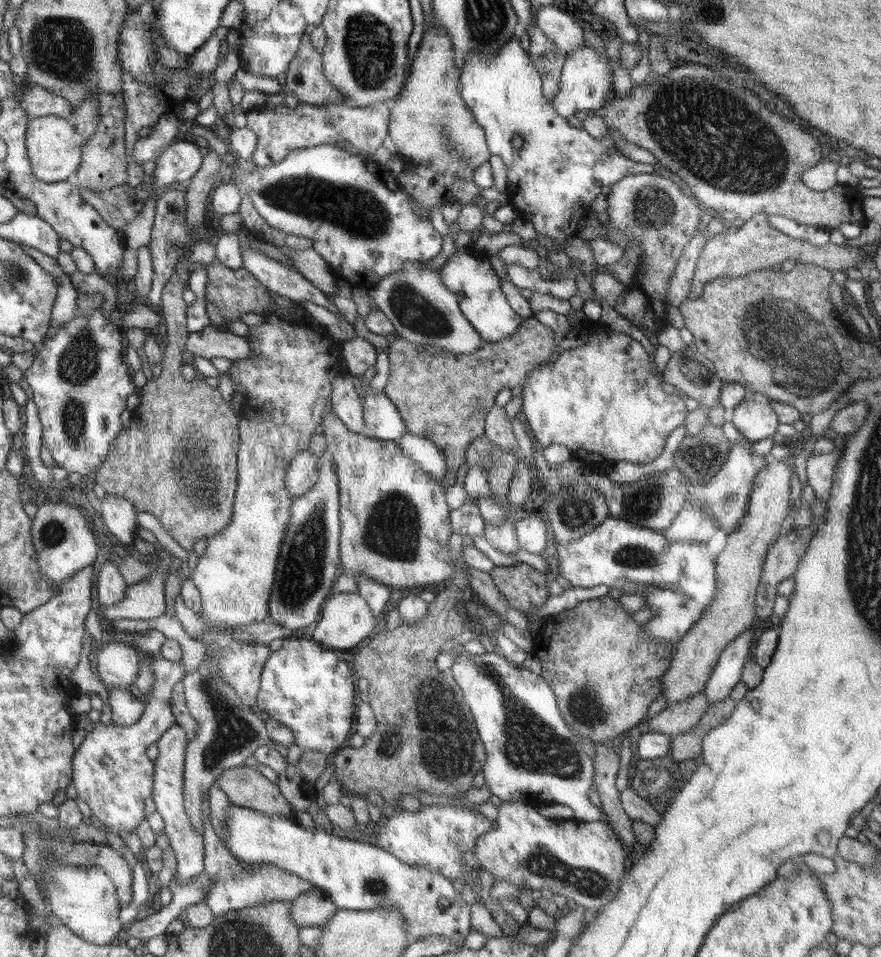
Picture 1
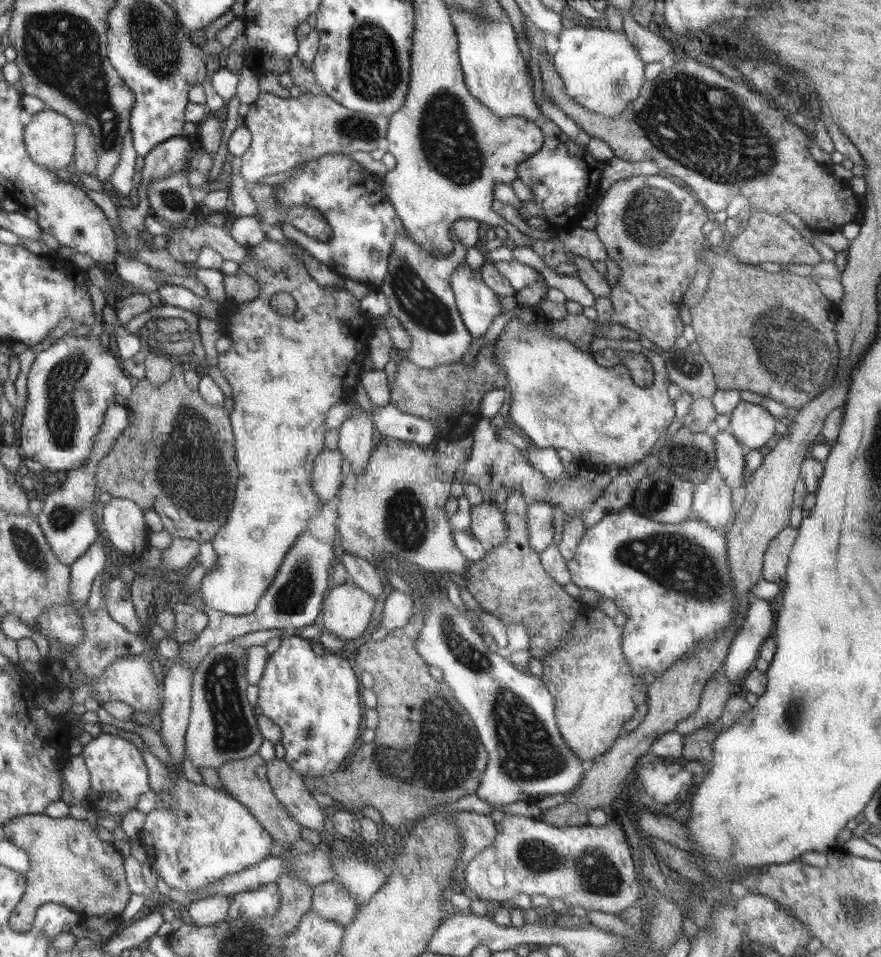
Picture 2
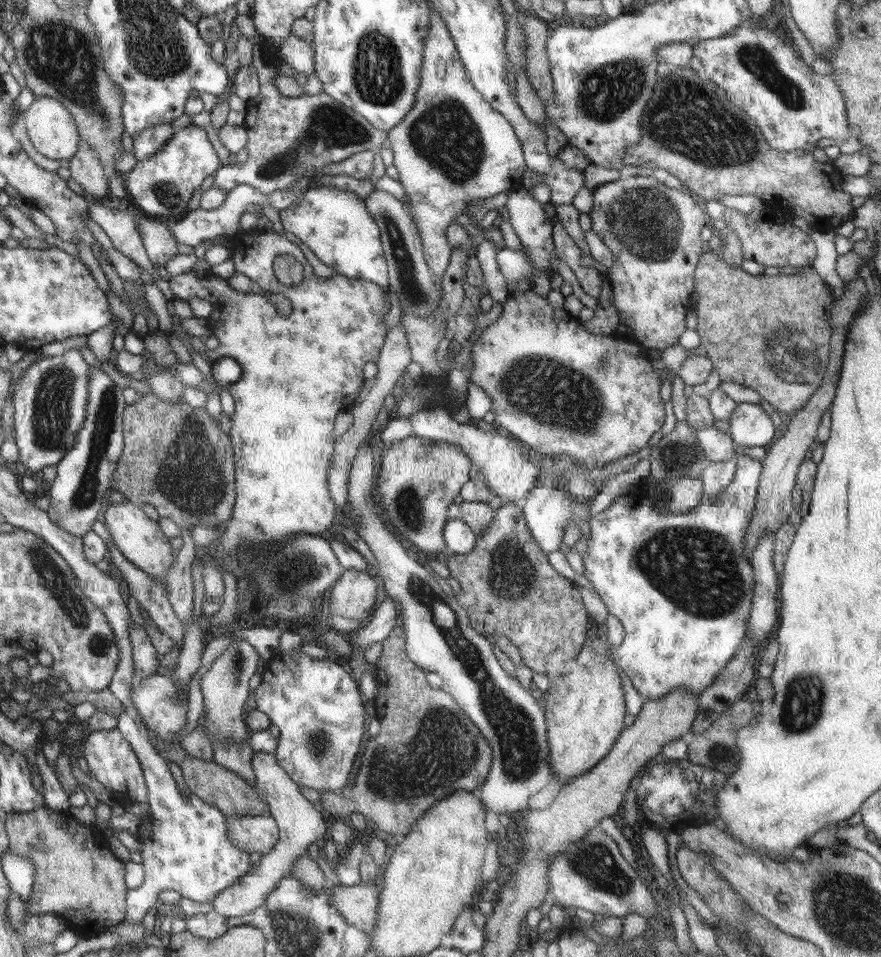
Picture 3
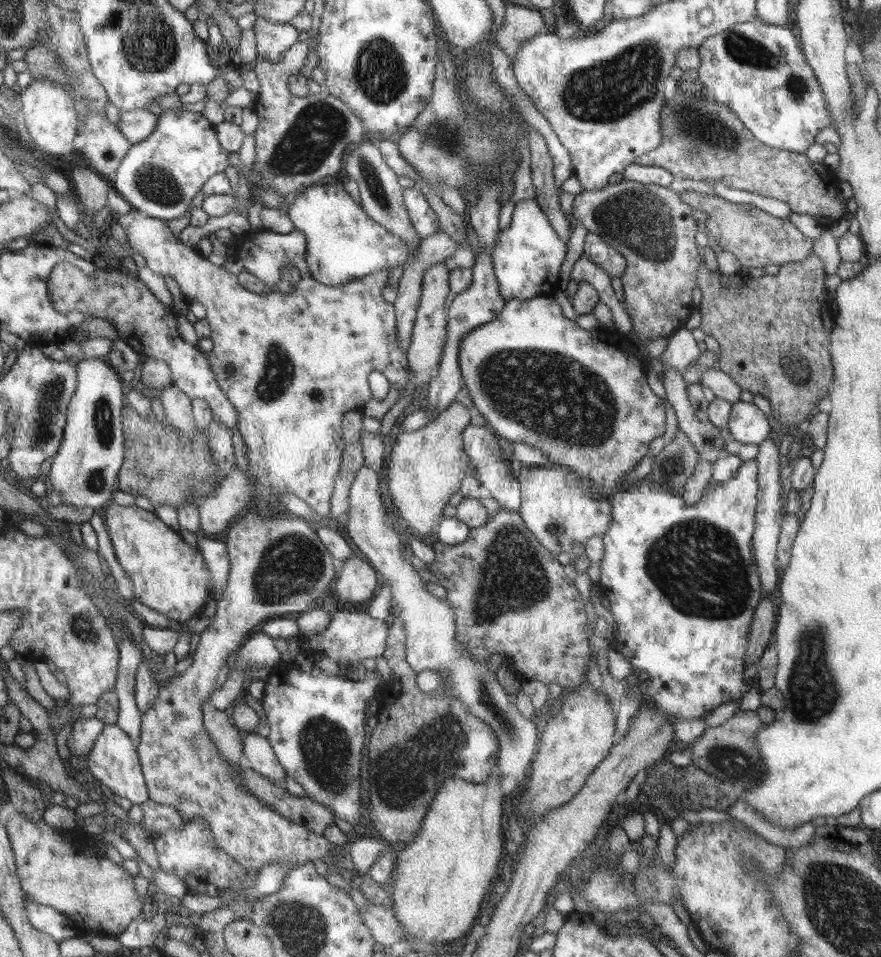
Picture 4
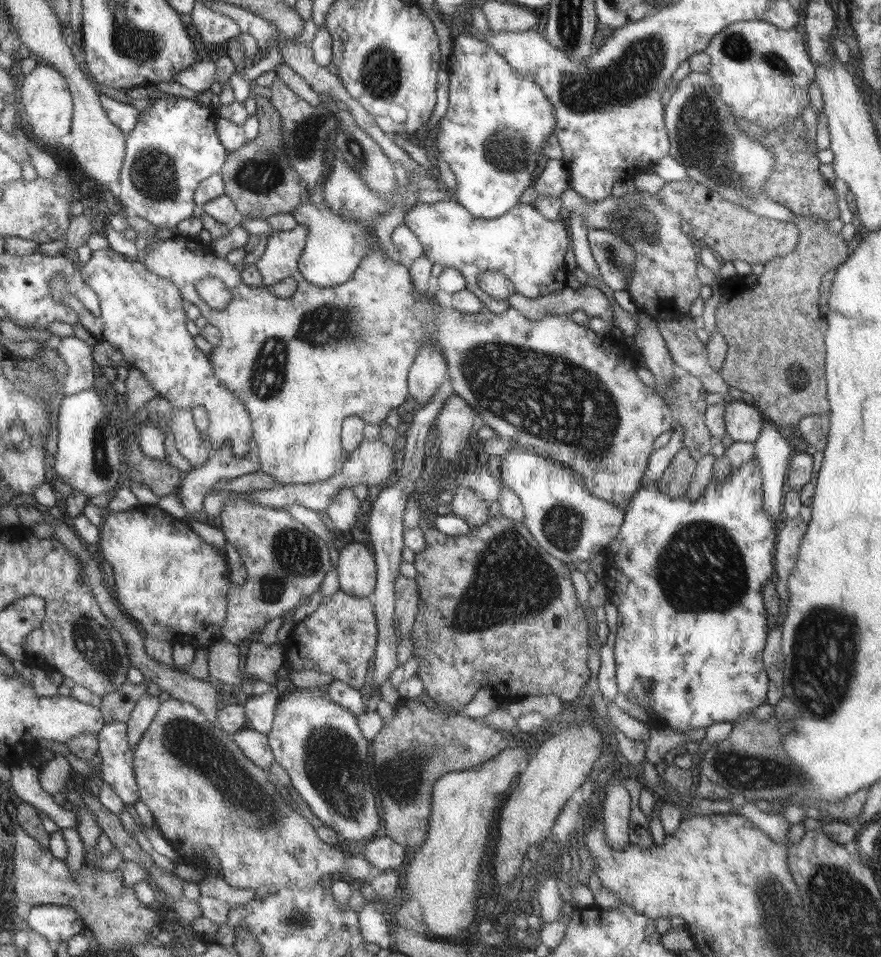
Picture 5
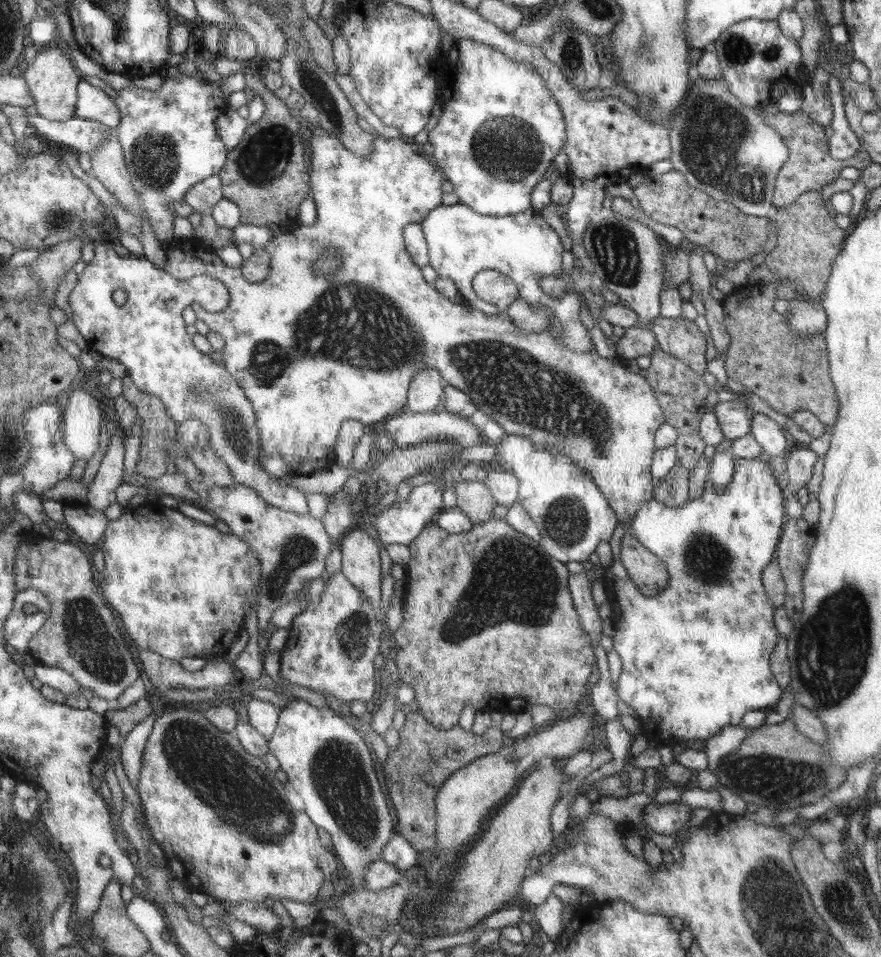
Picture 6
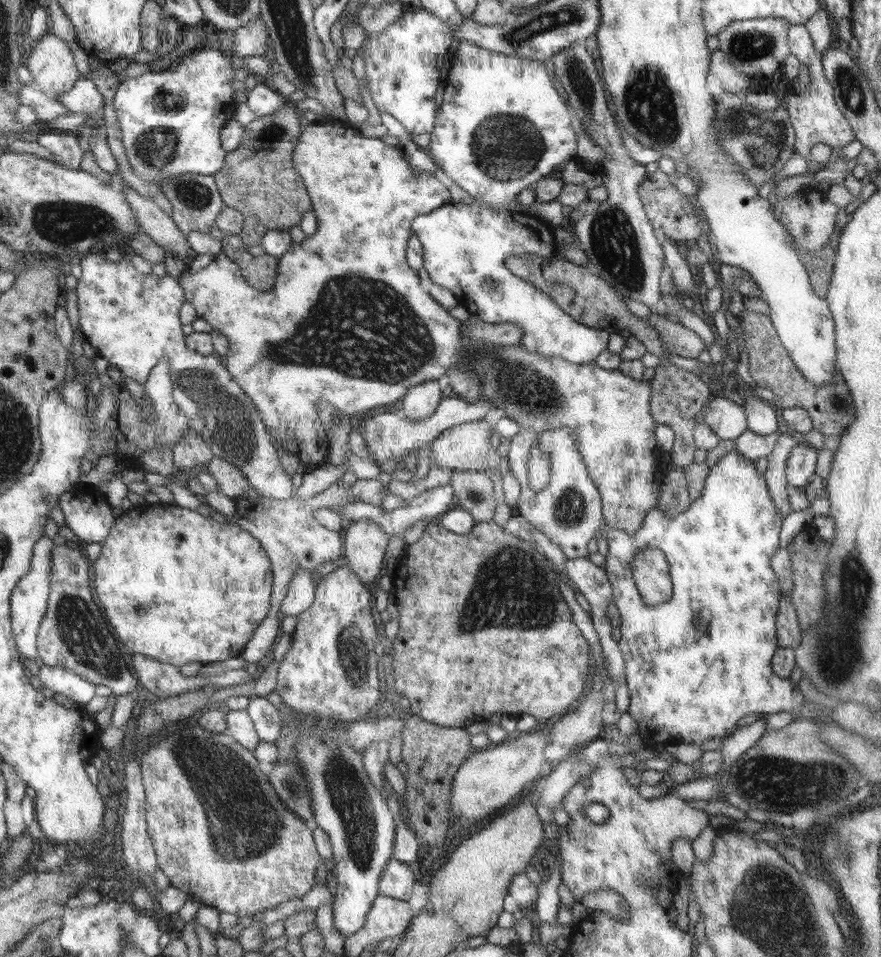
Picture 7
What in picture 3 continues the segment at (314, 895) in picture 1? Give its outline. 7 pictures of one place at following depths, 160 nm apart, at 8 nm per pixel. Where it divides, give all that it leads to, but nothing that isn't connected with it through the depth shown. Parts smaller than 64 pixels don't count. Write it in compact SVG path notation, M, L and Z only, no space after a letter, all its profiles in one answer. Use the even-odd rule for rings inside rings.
M360 883L353 886L326 887L326 891L333 894L332 904L340 910L349 923L365 933L374 928L381 886L376 883L371 885Z

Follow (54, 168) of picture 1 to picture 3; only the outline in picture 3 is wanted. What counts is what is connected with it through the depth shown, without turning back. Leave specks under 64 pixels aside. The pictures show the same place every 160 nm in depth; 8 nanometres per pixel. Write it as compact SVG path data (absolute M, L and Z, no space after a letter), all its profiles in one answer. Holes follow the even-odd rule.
M46 96L35 98L32 104L22 113L22 117L29 139L38 153L63 164L74 157L81 136L78 136L79 130L76 130L77 124L74 124L73 114L58 99L46 98Z

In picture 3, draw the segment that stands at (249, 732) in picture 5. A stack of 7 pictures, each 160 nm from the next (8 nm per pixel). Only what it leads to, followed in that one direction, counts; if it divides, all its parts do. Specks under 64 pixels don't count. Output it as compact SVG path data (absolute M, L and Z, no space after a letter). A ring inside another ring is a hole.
M255 752L251 758L251 765L256 776L255 786L268 803L270 816L275 818L279 825L280 837L275 850L266 853L260 862L257 862L256 867L252 867L250 872L239 878L235 885L224 889L211 902L214 914L225 917L244 916L262 906L280 880L291 874L293 869L291 866L299 859L299 856L305 854L310 844L327 837L330 827L328 819L323 816L318 807L299 793L299 785L288 777L278 764L274 753Z

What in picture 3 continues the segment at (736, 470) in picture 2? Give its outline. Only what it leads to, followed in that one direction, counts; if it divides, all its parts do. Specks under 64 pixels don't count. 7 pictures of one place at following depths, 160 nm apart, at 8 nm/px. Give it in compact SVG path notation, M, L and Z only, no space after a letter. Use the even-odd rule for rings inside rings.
M715 426L695 429L695 437L706 458L711 462L722 462L738 457L735 453L739 444L734 442L729 432Z

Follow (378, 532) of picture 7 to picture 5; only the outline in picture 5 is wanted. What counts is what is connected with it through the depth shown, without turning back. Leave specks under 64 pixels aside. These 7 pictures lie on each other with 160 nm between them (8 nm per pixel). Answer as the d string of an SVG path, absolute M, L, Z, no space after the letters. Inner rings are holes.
M350 542L339 551L338 575L340 588L348 594L368 597L375 592L376 566L368 545Z

